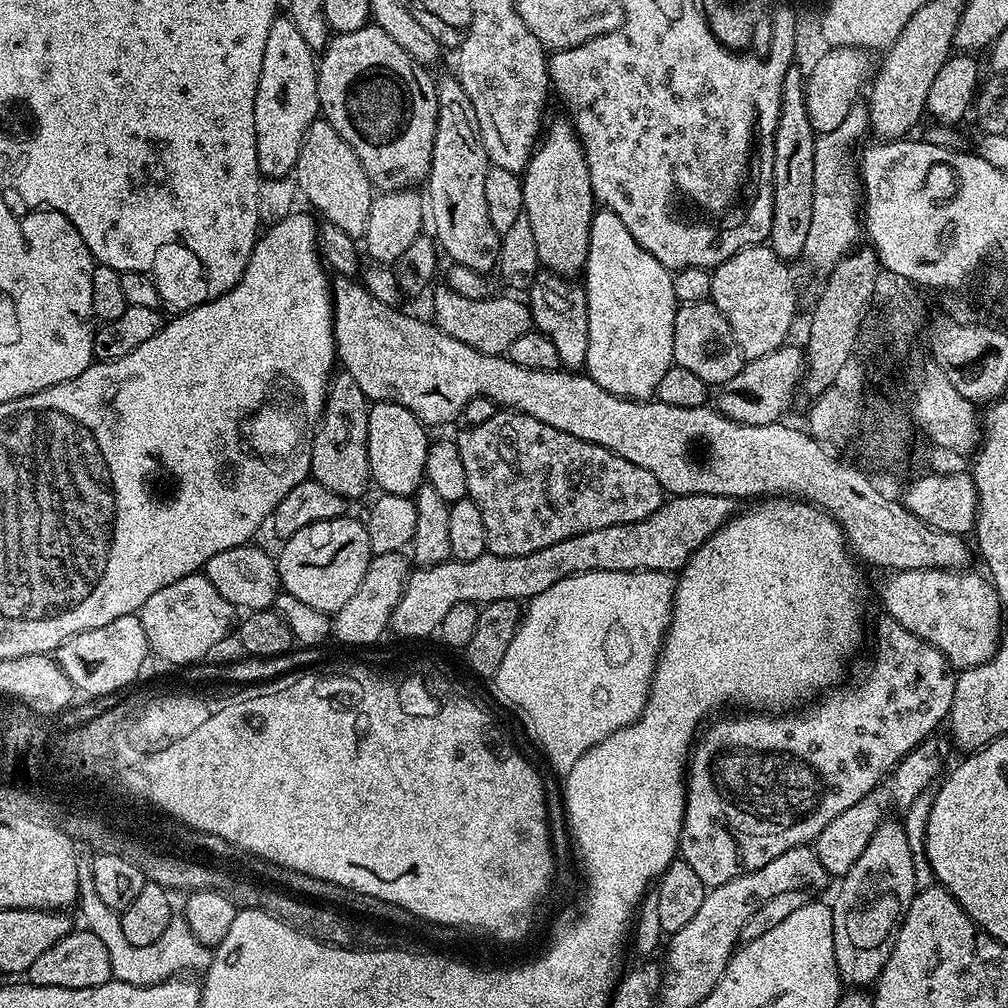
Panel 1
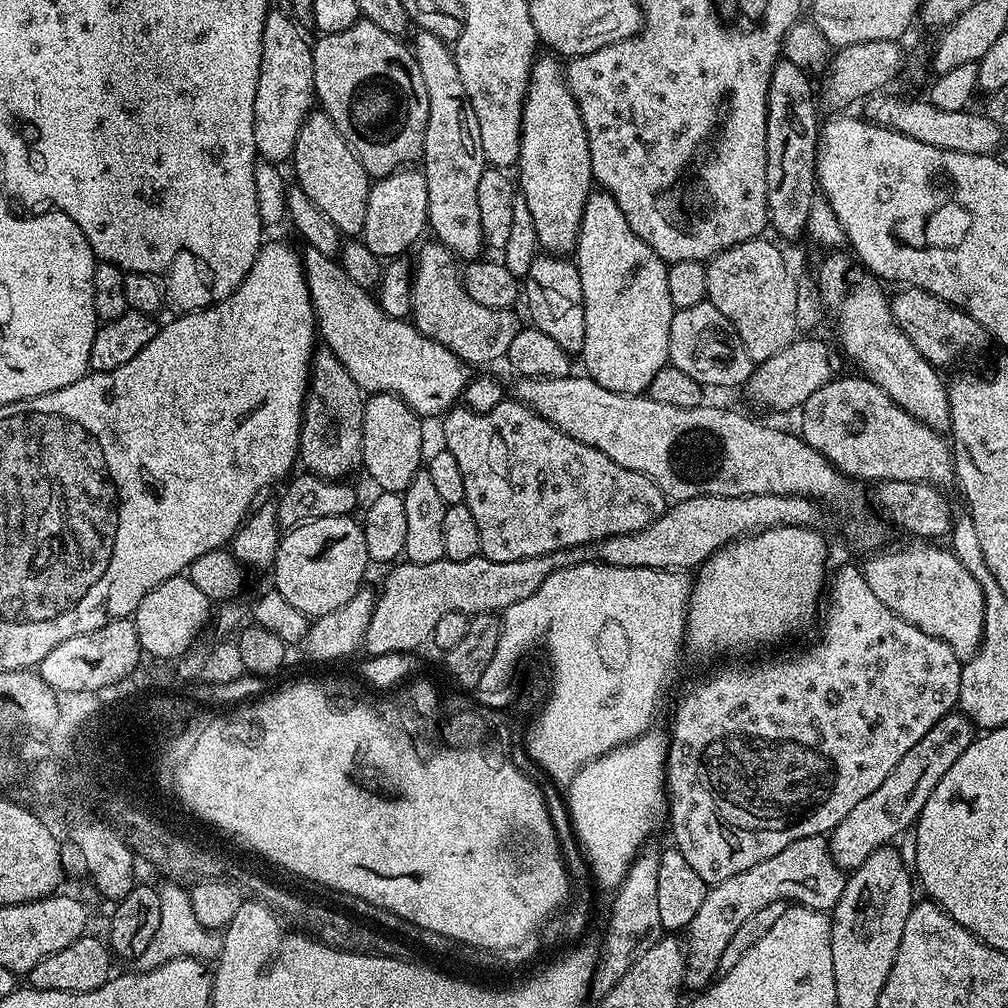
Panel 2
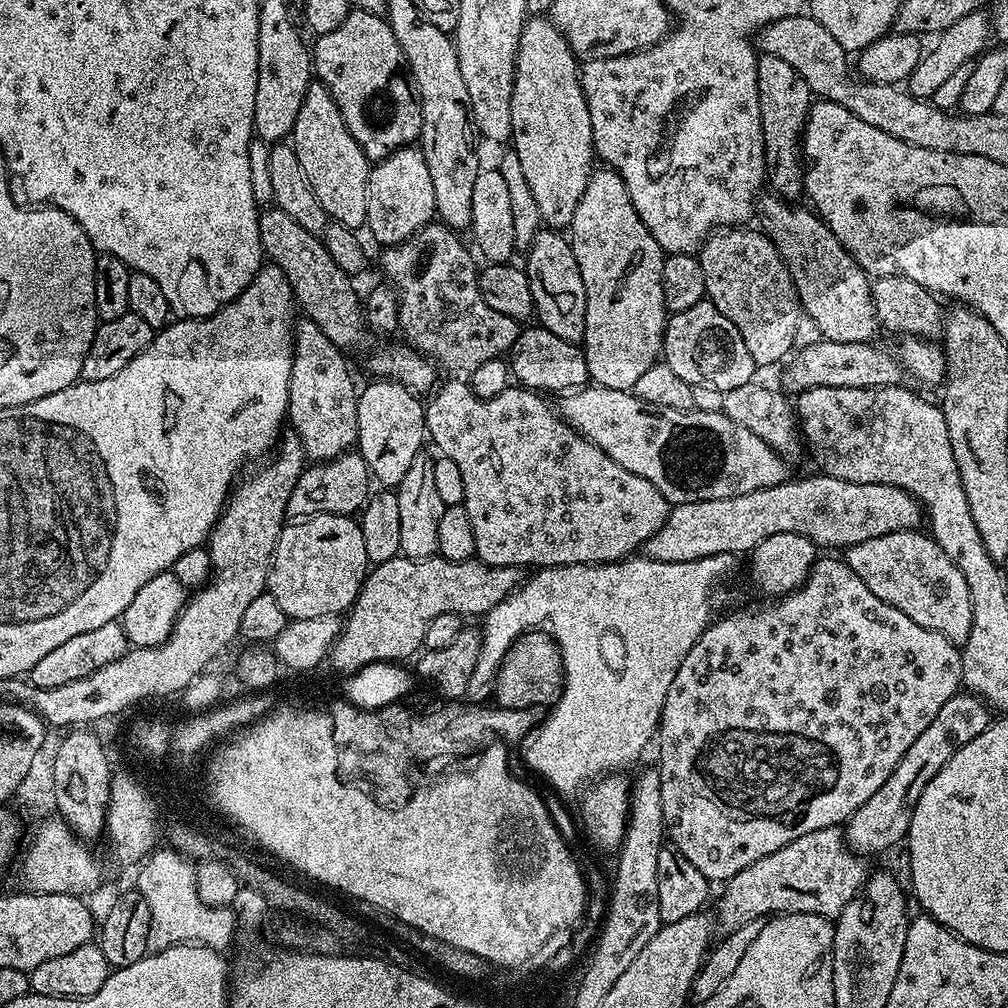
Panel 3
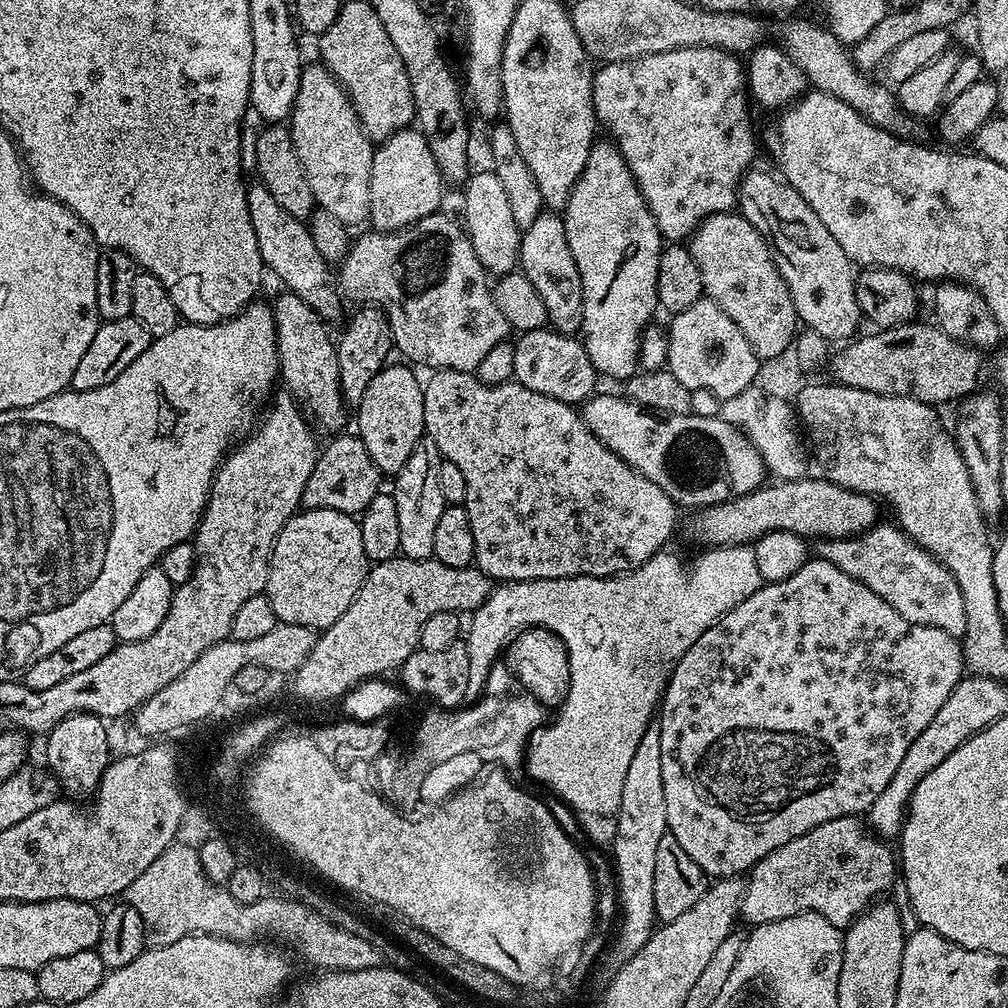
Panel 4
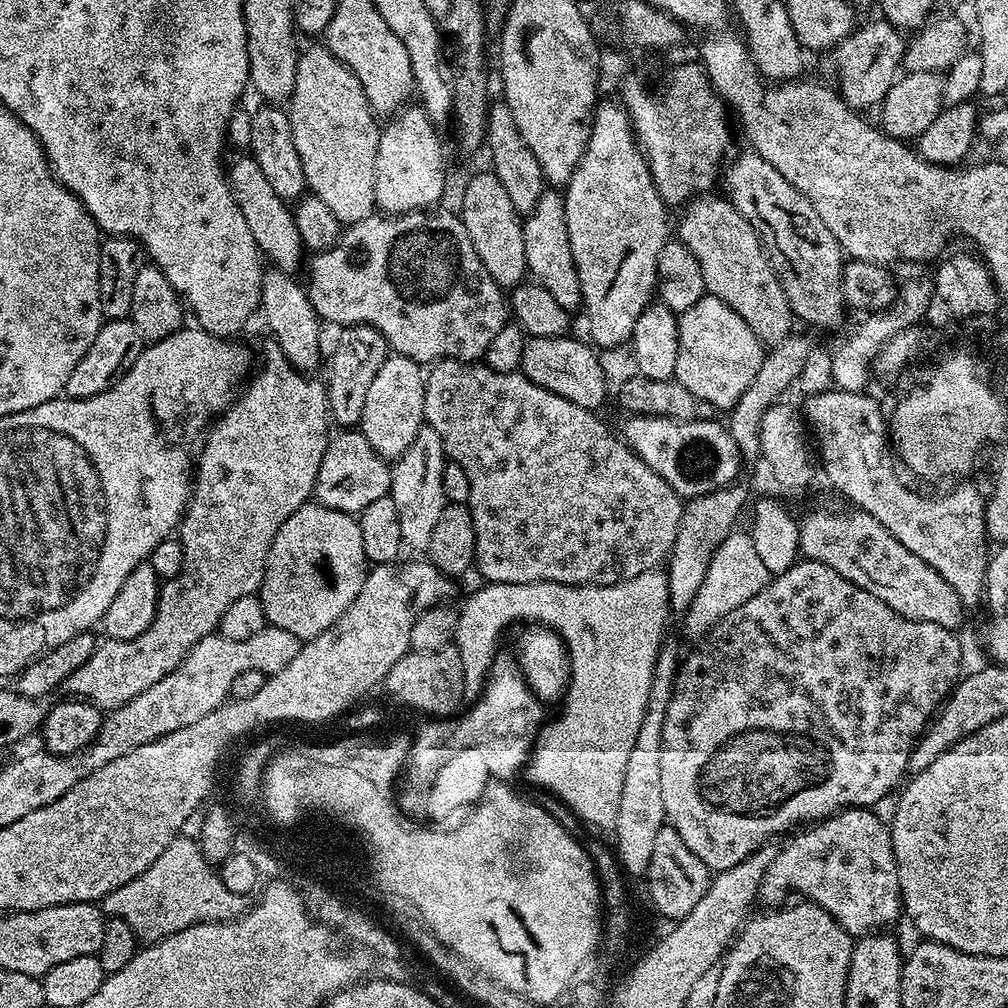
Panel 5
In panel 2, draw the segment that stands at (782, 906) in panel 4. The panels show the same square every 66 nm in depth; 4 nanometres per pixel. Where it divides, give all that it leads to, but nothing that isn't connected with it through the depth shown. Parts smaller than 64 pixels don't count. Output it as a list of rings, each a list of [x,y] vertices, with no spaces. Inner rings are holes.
[[[811,836],[798,838],[798,842],[790,842],[786,850],[778,850],[774,858],[766,858],[766,862],[758,862],[758,866],[750,866],[750,870],[742,870],[742,874],[734,874],[734,878],[711,885],[702,907],[686,929],[688,961],[684,971],[685,985],[689,989],[696,988],[692,990],[704,990],[717,979],[722,950],[726,950],[730,937],[738,931],[742,922],[746,922],[746,918],[750,918],[750,914],[754,914],[754,910],[762,910],[762,906],[782,900],[792,906],[827,913],[835,908],[838,898],[842,898],[845,879],[845,869],[834,862],[827,839]]]

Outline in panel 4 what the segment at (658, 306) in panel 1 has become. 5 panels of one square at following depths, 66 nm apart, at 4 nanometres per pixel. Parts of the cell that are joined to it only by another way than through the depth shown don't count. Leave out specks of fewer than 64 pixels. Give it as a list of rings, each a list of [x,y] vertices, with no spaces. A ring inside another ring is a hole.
[[[593,143],[588,164],[582,170],[567,206],[562,209],[562,215],[566,226],[566,242],[570,242],[578,274],[582,278],[584,349],[601,377],[613,376],[617,382],[623,382],[637,371],[641,336],[644,329],[653,323],[652,315],[658,312],[656,287],[662,237],[622,154],[616,149],[615,144],[600,143]]]

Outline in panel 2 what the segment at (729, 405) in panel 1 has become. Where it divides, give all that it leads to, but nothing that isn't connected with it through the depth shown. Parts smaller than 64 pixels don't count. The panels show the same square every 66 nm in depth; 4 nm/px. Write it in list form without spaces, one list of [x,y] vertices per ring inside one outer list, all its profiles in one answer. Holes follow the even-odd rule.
[[[797,338],[778,350],[774,358],[766,358],[753,367],[747,384],[742,388],[750,403],[757,404],[760,408],[769,408],[772,412],[795,413],[816,390],[834,379],[840,372],[841,357],[836,357],[822,341],[810,339],[814,338]]]

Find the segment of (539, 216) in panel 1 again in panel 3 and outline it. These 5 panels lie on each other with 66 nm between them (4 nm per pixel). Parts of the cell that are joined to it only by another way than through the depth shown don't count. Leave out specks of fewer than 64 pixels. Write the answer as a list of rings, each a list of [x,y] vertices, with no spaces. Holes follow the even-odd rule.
[[[529,18],[524,21],[520,49],[516,55],[510,144],[518,154],[518,162],[522,162],[522,174],[526,174],[526,182],[530,182],[541,221],[553,230],[564,230],[571,225],[574,210],[578,210],[578,202],[582,202],[582,194],[594,171],[590,110],[580,85],[580,69],[577,56],[572,53],[564,35],[552,25],[551,19]]]

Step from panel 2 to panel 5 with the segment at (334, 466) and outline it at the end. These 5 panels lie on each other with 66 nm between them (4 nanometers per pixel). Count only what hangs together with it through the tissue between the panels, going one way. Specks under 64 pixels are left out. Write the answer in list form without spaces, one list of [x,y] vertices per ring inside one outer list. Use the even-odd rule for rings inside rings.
[[[268,266],[261,271],[260,281],[262,282],[262,290],[260,291],[260,307],[259,311],[264,312],[264,320],[268,323],[268,328],[272,331],[275,347],[282,350],[284,357],[292,363],[293,368],[301,370],[316,370],[312,368],[321,367],[322,356],[320,360],[320,327],[322,321],[317,316],[312,303],[308,298],[308,294],[303,283],[296,281],[297,277],[291,272],[284,272],[275,266]]]

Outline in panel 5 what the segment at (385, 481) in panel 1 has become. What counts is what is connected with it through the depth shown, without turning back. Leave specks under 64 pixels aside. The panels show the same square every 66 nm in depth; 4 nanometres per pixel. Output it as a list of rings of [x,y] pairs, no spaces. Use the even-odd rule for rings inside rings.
[[[392,354],[386,362],[382,362],[369,392],[366,393],[366,406],[362,406],[358,431],[386,461],[395,462],[402,454],[406,454],[406,450],[410,450],[410,442],[418,438],[418,430],[425,427],[425,379],[421,365],[415,360]]]

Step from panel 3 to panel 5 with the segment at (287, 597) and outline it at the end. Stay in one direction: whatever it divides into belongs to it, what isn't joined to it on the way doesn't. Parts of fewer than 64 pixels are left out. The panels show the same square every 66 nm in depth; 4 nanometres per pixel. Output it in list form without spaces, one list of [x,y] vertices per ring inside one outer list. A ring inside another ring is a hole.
[[[303,504],[272,539],[259,598],[265,621],[273,628],[290,630],[297,640],[313,640],[358,598],[370,565],[362,550],[362,530],[355,515],[328,508],[325,504]]]

